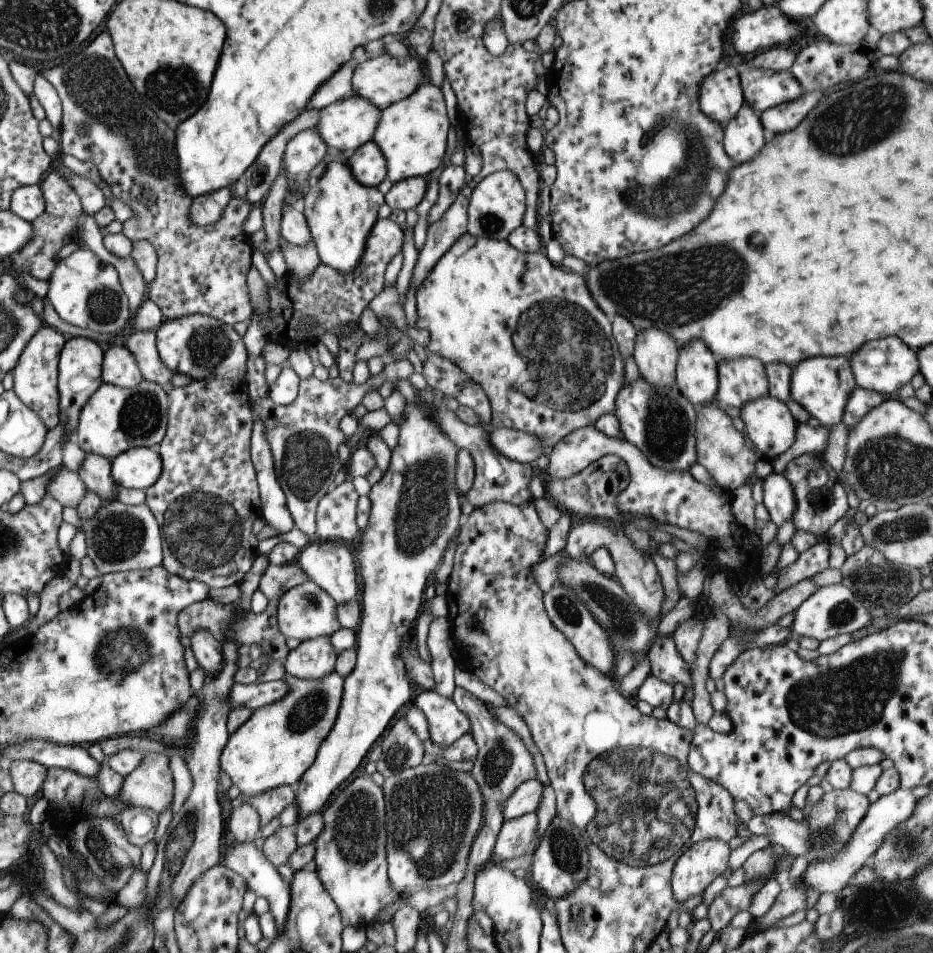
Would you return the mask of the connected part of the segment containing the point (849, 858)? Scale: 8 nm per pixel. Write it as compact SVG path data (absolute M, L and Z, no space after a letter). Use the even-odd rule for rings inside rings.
M901 786L890 794L882 795L871 804L856 830L852 832L848 844L840 852L830 856L828 860L810 864L802 876L801 884L807 890L812 888L820 894L832 893L837 895L839 890L850 884L852 876L870 861L872 854L880 848L880 842L884 842L887 834L891 833L896 826L900 826L902 822L906 822L914 814L916 802L916 796L912 794L911 789L903 789Z

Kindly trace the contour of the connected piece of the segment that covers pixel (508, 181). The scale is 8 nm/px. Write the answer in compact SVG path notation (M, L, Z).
M509 170L496 171L483 178L470 196L467 232L478 238L507 240L508 235L523 225L526 192L519 178Z

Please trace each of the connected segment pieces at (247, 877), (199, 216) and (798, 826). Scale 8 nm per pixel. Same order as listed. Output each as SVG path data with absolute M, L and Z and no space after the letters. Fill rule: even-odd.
M230 838L225 842L226 852L222 856L222 866L234 870L244 878L247 888L255 892L257 896L262 896L270 904L270 912L274 914L279 935L282 936L288 920L288 910L290 910L290 881L282 878L275 867L258 848L252 844L233 844Z
M229 187L220 188L216 192L204 194L192 199L190 218L196 226L208 226L216 224L224 212L224 208L231 200L231 190Z
M788 812L754 815L748 822L752 834L768 838L770 843L782 846L794 858L810 852L812 840L808 826L808 818L794 820L788 816Z

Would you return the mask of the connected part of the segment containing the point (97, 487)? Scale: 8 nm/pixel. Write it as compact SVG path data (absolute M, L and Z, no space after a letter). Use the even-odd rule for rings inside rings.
M86 453L77 473L87 490L98 494L104 502L116 499L116 492L114 492L116 482L112 478L111 461L108 458Z

